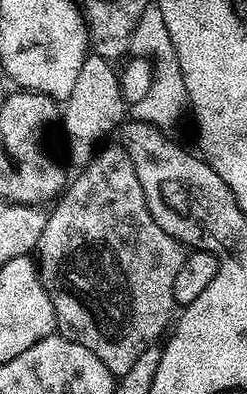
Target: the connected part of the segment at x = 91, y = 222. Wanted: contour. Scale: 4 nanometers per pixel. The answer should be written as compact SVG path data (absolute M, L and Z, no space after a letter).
M122 146L100 150L76 175L41 229L39 280L53 301L58 334L85 345L93 357L101 357L105 369L121 377L172 322L171 310L177 307L173 280L181 270L185 248L153 221Z

